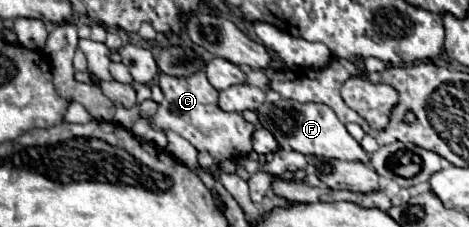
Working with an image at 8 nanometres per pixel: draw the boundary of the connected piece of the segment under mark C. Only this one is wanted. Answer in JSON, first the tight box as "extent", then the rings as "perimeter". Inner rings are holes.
{"extent":[152,70,254,162],"perimeter":[[[202,70],[186,78],[176,78],[160,72],[160,88],[164,92],[164,102],[158,106],[156,116],[152,116],[152,126],[156,130],[172,130],[186,138],[196,150],[208,150],[216,162],[224,158],[238,158],[252,150],[250,138],[254,126],[248,124],[238,112],[224,112],[218,106],[218,90],[210,86]]]}

